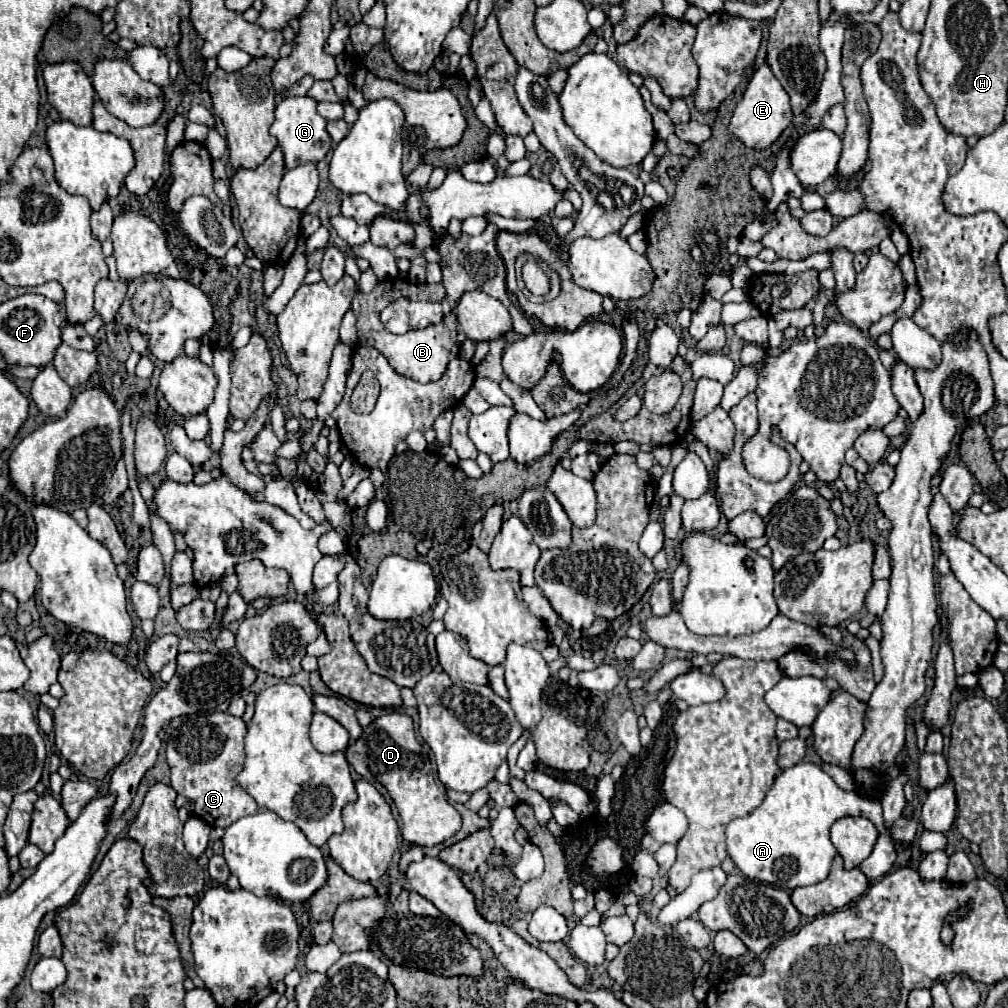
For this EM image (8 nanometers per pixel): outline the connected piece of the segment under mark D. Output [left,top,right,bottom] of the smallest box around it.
[345,712,461,846]

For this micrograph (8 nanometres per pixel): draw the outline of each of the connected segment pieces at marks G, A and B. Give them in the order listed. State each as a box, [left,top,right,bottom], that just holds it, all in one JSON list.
[[269,96,331,168],[727,762,883,890],[351,288,460,382]]

